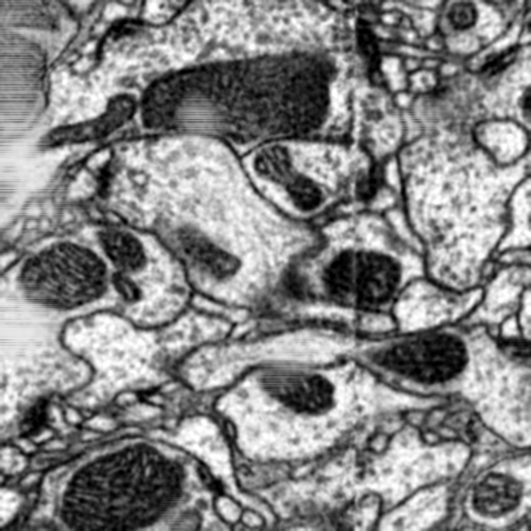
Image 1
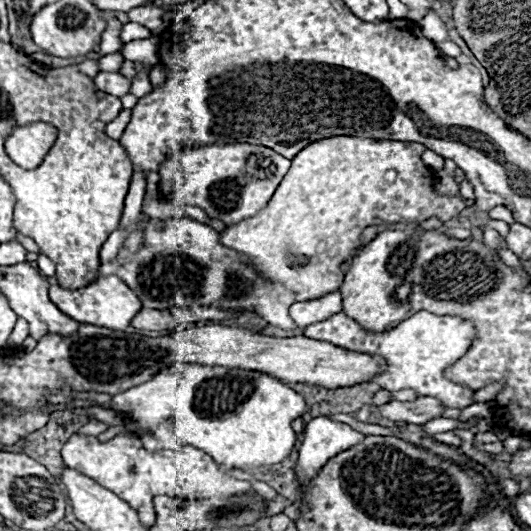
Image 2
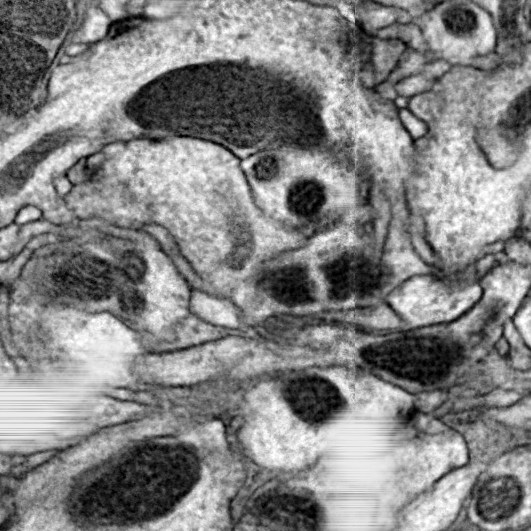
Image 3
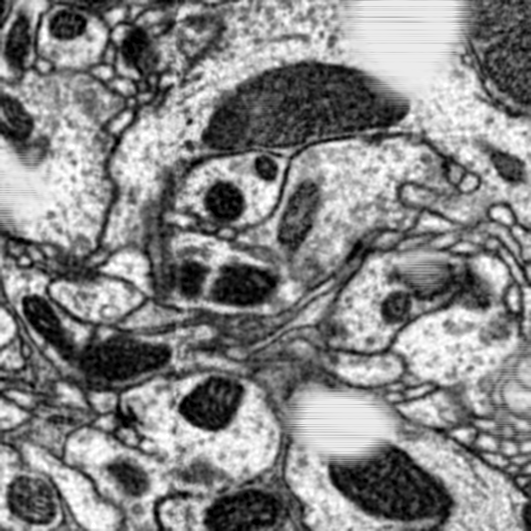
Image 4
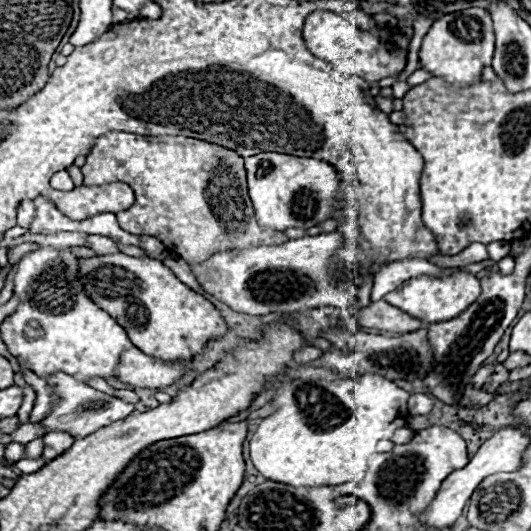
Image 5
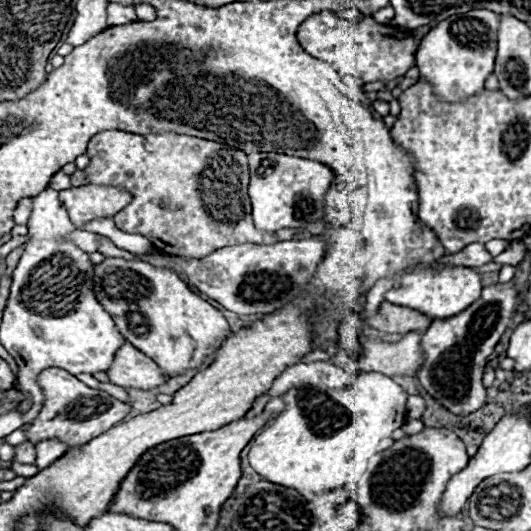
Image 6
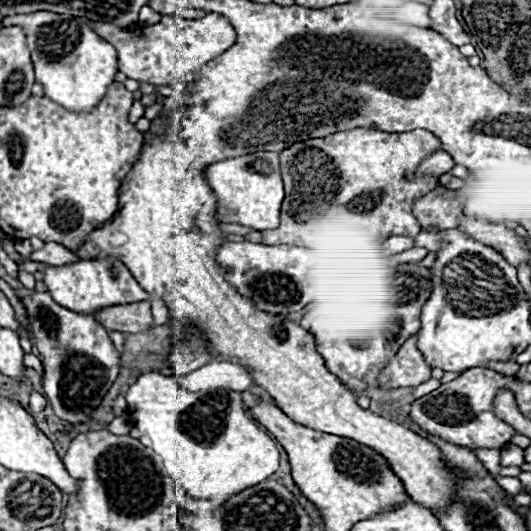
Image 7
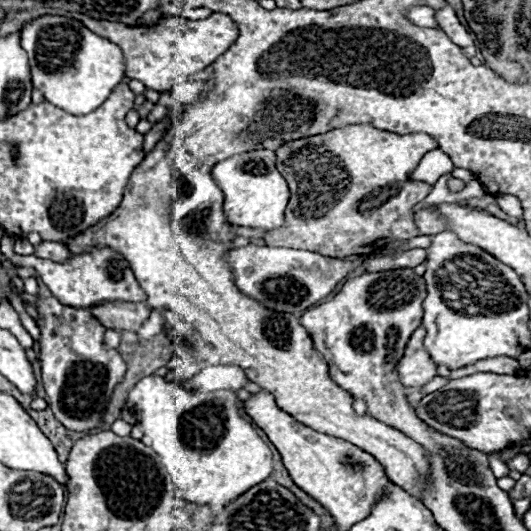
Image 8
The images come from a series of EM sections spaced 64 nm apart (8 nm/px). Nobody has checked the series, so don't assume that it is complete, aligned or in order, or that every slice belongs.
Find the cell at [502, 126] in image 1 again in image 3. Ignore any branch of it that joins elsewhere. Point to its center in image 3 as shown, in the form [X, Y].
[500, 151]

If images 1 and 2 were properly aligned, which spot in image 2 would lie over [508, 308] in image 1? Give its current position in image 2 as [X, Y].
[22, 308]

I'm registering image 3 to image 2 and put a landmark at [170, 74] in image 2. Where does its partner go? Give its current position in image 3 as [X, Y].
[360, 74]

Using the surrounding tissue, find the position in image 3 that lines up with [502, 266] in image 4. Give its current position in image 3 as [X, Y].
[28, 266]

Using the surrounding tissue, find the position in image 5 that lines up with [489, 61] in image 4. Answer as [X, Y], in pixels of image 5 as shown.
[41, 61]

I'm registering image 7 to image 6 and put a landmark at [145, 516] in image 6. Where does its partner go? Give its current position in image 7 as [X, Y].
[385, 516]

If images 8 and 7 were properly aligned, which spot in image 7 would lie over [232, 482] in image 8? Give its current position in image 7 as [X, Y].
[232, 482]

